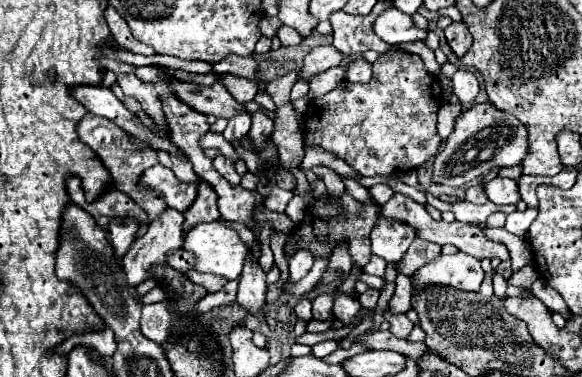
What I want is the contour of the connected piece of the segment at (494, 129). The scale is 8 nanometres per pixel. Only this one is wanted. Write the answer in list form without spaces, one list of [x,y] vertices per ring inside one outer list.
[[[490,102],[476,104],[470,110],[462,112],[460,118],[456,118],[454,132],[448,136],[444,148],[434,158],[432,182],[458,188],[470,184],[474,178],[488,174],[492,168],[516,166],[520,164],[520,158],[524,158],[524,150],[528,148],[526,144],[528,136],[518,118],[502,114]]]

